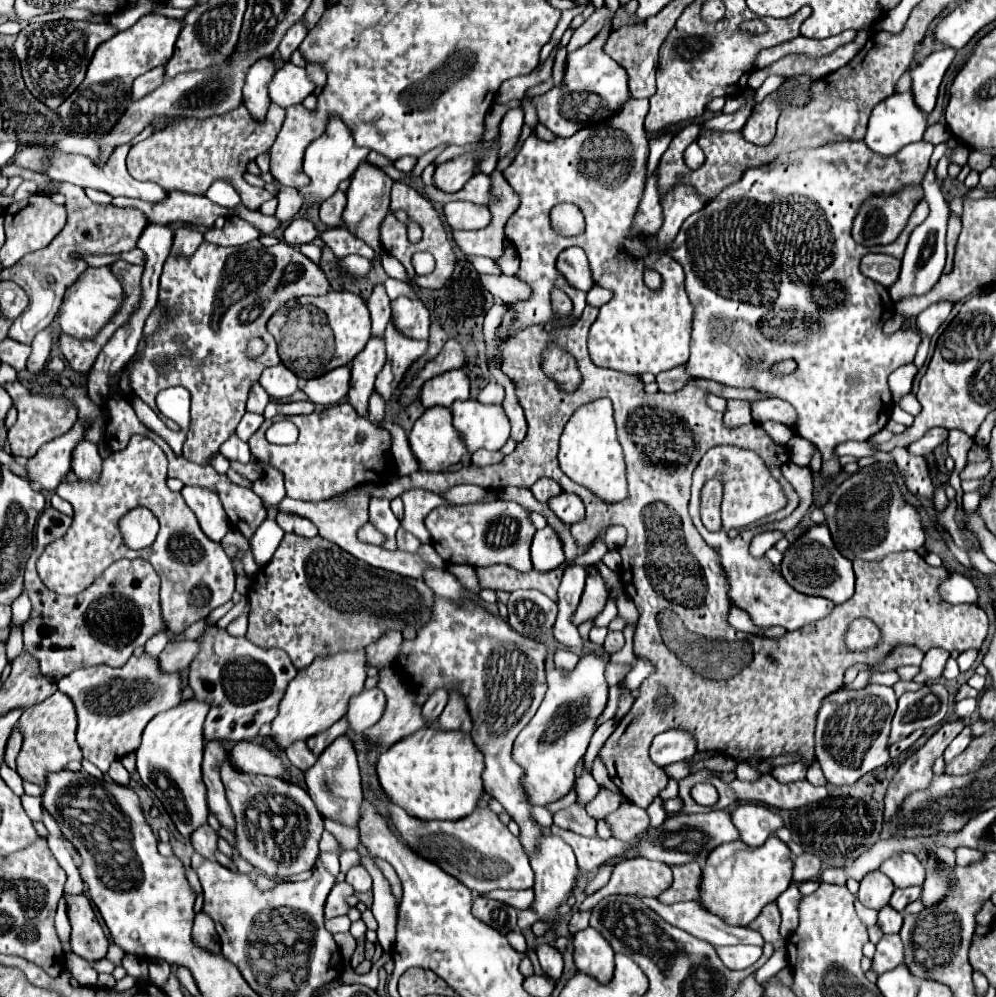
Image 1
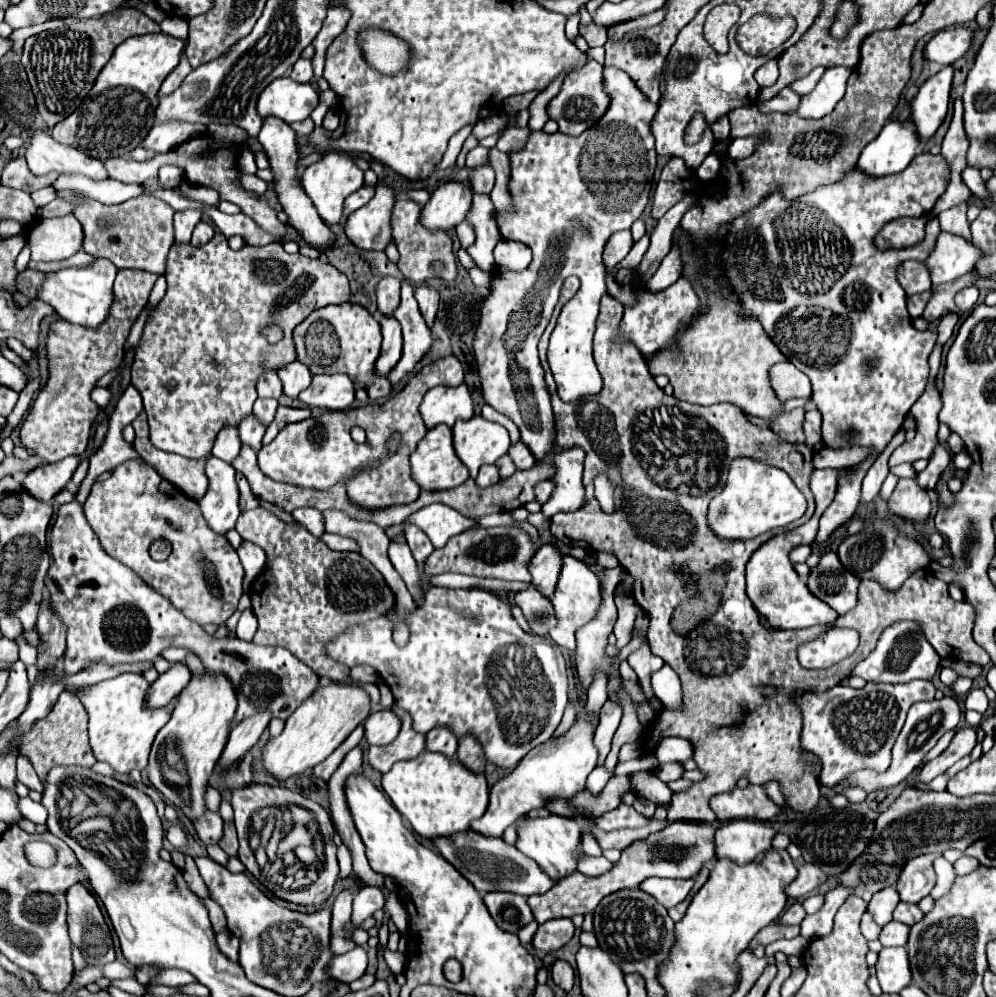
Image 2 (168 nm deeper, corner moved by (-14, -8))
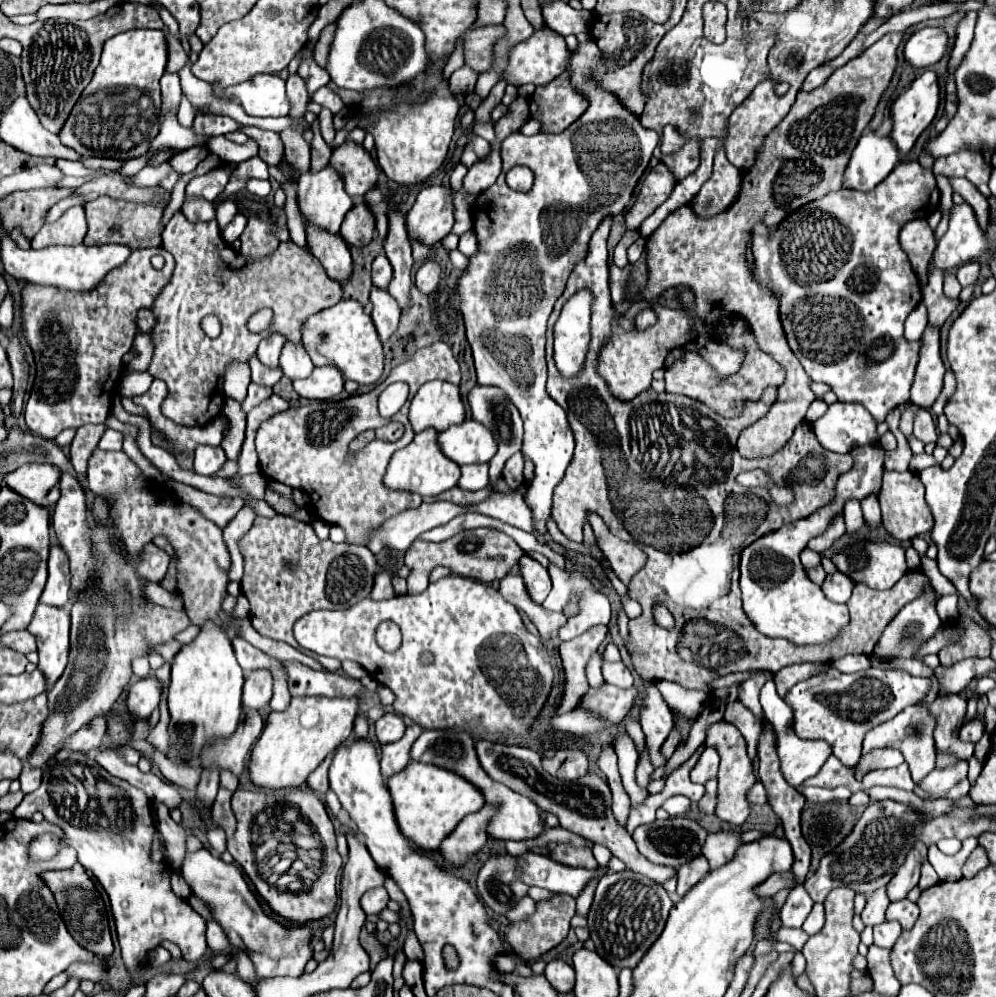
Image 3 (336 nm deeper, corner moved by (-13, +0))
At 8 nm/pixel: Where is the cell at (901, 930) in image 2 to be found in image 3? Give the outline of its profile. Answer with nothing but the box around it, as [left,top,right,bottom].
[874,921,902,949]

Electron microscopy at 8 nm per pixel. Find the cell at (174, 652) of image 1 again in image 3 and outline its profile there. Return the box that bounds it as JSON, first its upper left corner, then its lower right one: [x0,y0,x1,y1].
[128,677,164,717]

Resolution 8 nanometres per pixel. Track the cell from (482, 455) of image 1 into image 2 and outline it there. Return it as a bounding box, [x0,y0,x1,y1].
[475,465,499,489]

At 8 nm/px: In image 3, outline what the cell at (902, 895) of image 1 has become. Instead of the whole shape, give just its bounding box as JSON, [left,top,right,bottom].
[886,899,918,929]

